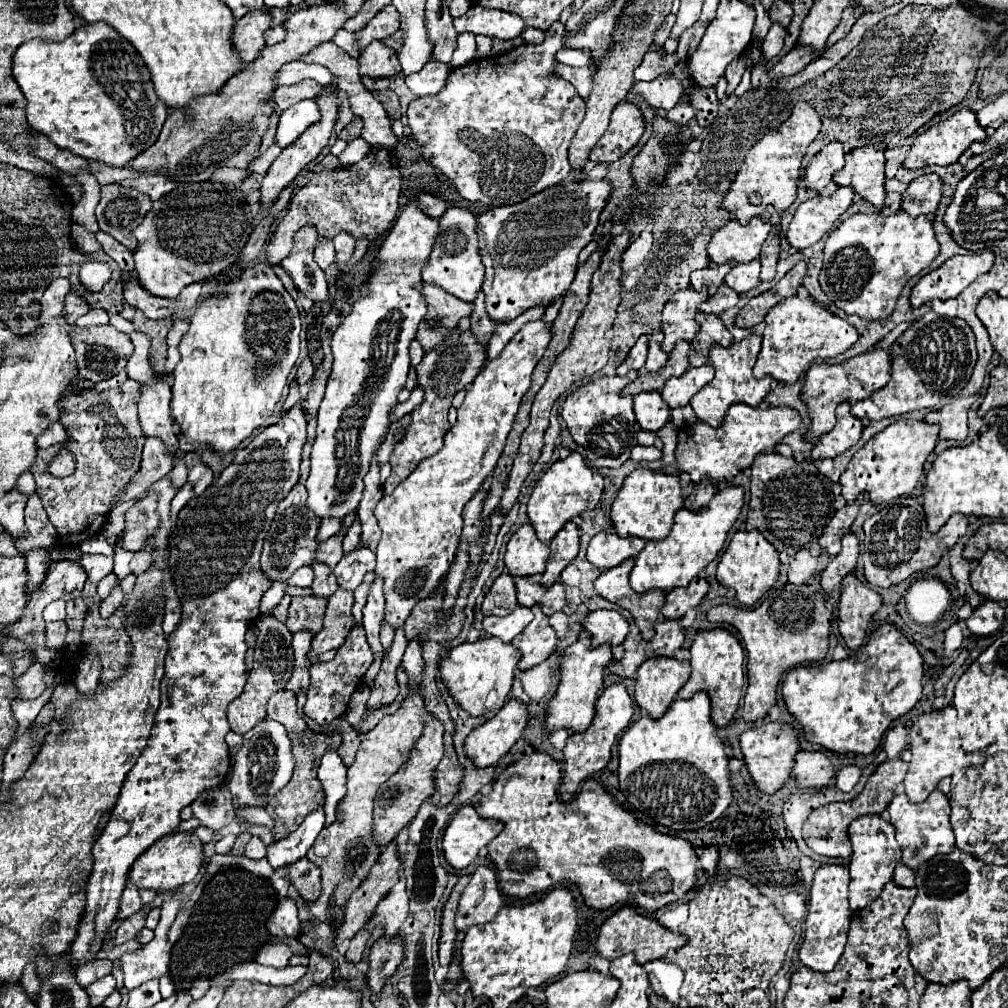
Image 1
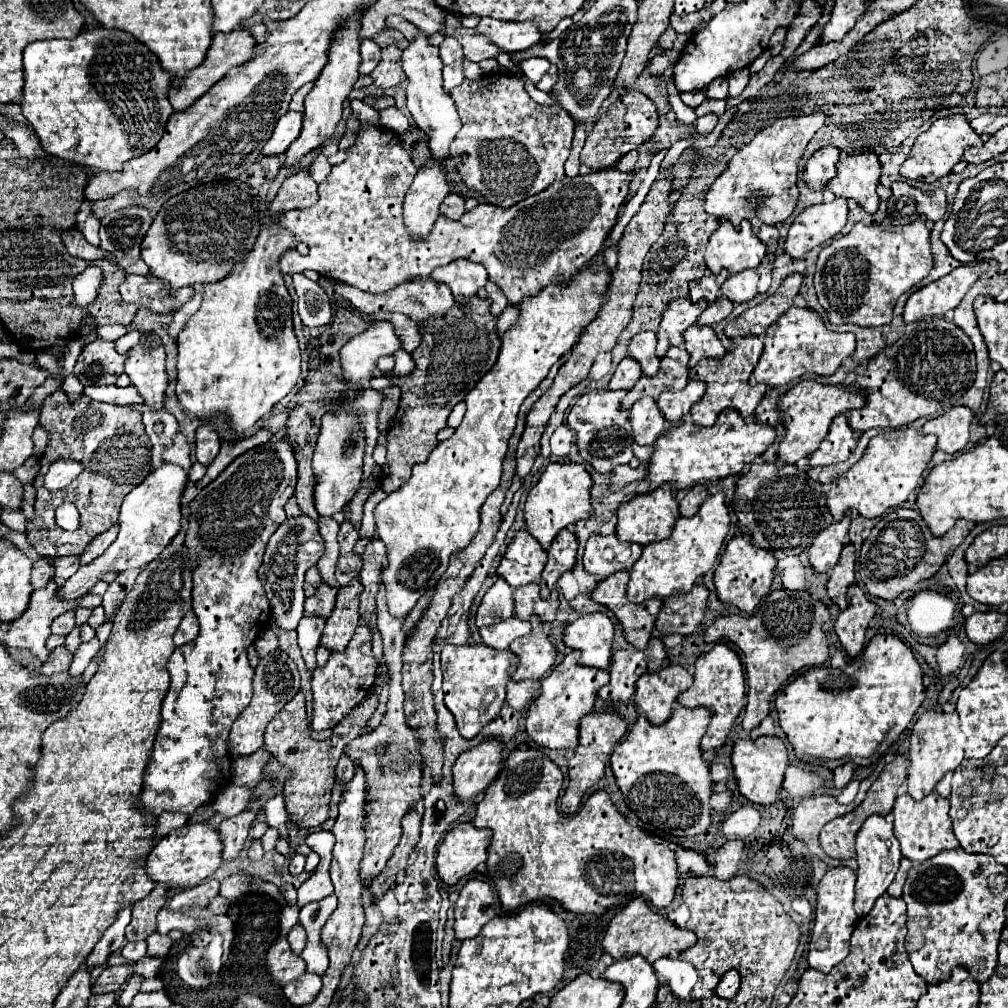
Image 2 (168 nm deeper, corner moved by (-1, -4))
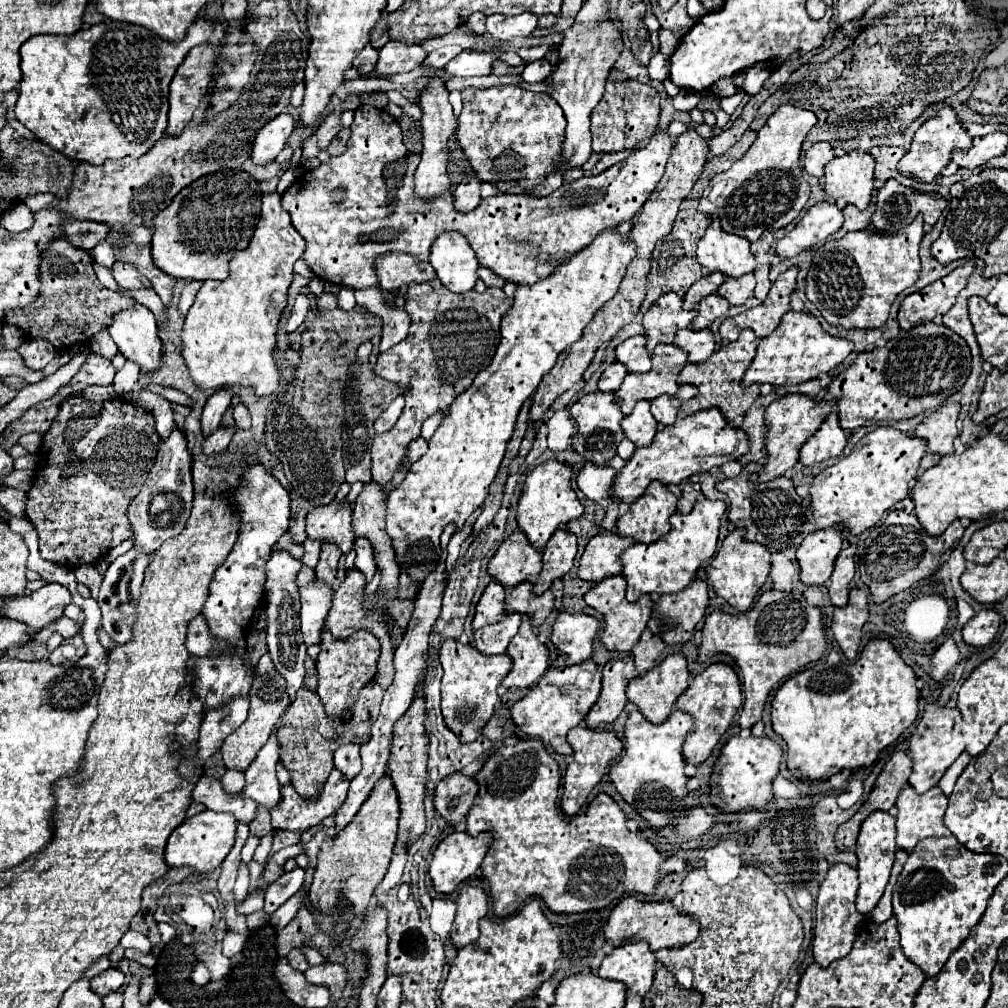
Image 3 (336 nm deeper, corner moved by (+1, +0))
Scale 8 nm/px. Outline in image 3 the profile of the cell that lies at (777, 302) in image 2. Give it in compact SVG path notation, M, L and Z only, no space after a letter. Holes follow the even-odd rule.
M796 266L788 268L784 274L776 278L768 292L768 298L760 306L750 308L734 318L726 318L720 326L720 336L732 342L744 328L752 328L758 338L764 338L770 332L774 332L782 316L790 310L790 294L796 288L796 274L798 274Z

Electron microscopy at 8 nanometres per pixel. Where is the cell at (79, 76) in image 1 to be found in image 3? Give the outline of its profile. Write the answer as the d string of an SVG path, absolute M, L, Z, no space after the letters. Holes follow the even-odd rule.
M200 16L188 28L180 46L164 42L142 26L112 20L90 26L88 30L78 30L72 36L32 36L20 48L22 82L18 86L20 96L14 114L36 138L72 160L104 164L106 160L120 160L124 156L140 158L166 132L168 86L176 68L190 48L208 42L212 30L214 22Z

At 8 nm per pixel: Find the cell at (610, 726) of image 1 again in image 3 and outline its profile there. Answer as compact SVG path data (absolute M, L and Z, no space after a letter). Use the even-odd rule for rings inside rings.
M576 726L576 728L572 728L568 732L568 742L574 748L574 754L572 754L574 760L566 768L560 806L562 806L562 812L566 816L574 816L586 804L586 798L588 798L590 790L602 780L602 776L606 774L606 768L622 752L622 742L610 730L596 730L596 728L588 728L588 726Z

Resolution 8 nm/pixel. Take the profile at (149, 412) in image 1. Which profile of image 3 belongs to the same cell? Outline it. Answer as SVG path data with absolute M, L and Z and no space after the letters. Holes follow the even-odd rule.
M136 304L118 312L108 330L118 344L118 350L128 360L136 362L142 374L152 374L160 368L162 340L158 336L154 314L146 306Z

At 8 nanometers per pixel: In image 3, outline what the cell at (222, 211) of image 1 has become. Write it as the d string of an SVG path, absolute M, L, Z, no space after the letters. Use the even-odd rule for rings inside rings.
M222 170L192 182L154 218L152 258L156 268L180 280L226 280L228 262L244 250L260 218L258 182L244 170Z

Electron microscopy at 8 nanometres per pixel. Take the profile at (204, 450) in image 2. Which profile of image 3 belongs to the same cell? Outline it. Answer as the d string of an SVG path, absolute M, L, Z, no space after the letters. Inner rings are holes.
M218 390L216 394L208 398L202 412L202 420L200 420L202 436L210 436L220 426L220 418L230 406L230 400L232 400L232 390Z

